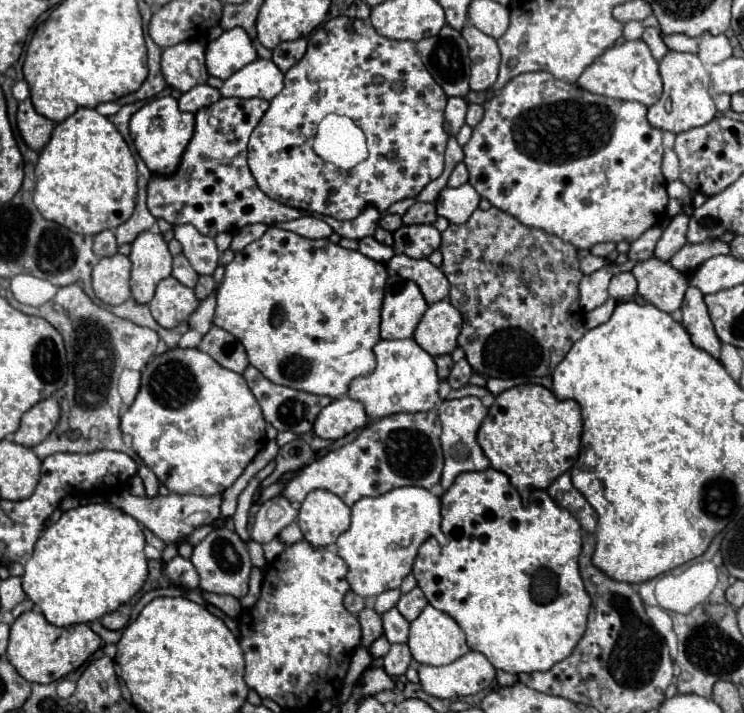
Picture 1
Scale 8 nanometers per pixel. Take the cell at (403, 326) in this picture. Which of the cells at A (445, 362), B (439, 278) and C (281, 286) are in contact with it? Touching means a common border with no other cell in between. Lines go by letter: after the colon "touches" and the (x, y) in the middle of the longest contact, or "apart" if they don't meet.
A: apart
B: touches (414, 283)
C: touches (381, 306)

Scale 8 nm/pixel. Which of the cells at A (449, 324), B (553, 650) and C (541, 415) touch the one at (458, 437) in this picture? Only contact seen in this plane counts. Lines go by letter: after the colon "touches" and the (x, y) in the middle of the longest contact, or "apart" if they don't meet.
A: apart
B: touches (466, 472)
C: touches (478, 442)

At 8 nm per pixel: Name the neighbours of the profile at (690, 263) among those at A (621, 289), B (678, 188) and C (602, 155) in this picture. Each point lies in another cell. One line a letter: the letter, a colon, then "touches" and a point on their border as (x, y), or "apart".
A: apart
B: apart
C: apart

